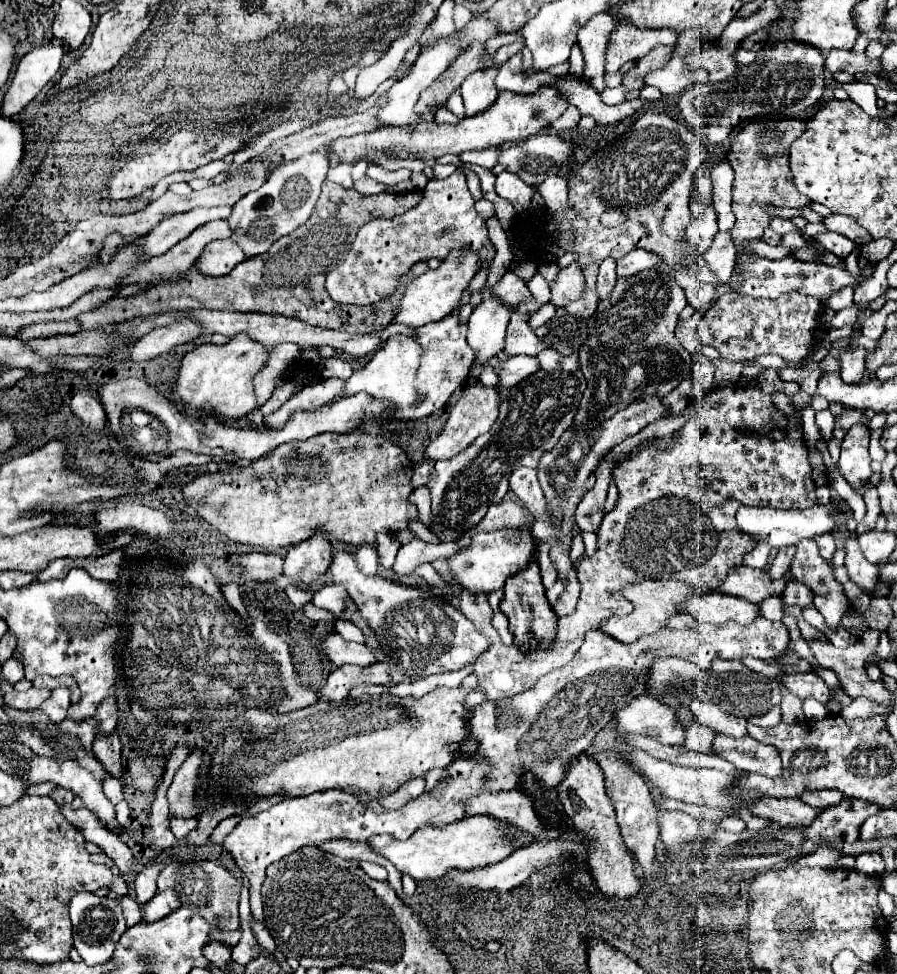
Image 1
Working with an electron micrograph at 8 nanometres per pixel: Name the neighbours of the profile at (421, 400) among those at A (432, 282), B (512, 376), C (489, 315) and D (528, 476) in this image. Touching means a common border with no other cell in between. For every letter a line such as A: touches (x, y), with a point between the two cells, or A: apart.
A: touches (434, 322)
B: apart
C: touches (469, 345)
D: apart

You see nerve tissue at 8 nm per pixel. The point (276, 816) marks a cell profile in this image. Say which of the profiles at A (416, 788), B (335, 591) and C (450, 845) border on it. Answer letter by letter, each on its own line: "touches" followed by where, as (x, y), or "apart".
A: touches (407, 803)
B: apart
C: touches (415, 831)

